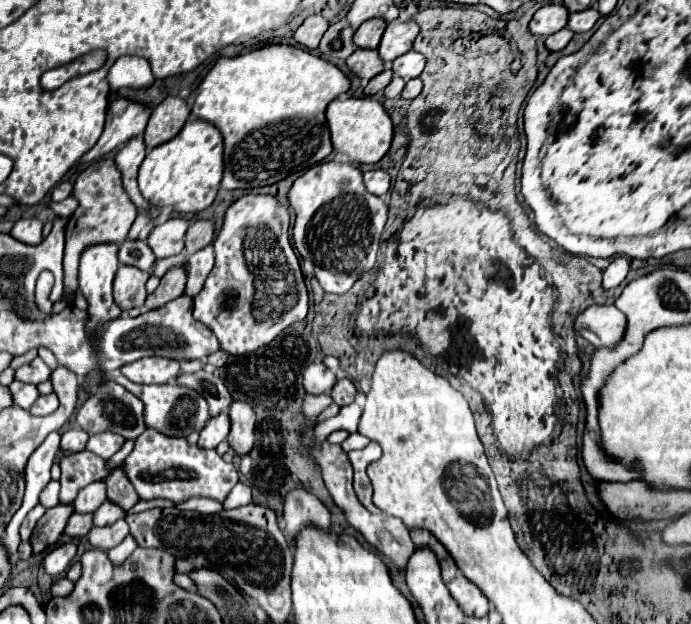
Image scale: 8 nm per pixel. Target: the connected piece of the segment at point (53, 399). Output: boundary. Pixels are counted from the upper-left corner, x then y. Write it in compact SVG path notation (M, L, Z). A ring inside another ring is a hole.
M47 394L47 396L39 396L35 400L35 404L29 408L29 412L33 416L49 416L59 408L59 400L55 394Z

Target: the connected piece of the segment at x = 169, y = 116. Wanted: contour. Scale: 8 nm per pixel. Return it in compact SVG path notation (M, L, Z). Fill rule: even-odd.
M177 96L165 98L149 118L149 124L145 128L145 144L149 148L155 148L175 138L181 132L187 118L189 118L189 106L185 100Z

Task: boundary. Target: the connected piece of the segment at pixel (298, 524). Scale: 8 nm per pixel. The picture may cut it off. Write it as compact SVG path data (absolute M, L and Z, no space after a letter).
M303 488L289 492L289 496L285 498L283 514L285 514L285 524L287 524L285 532L289 534L291 540L299 534L299 530L307 526L327 530L331 524L329 510L319 502L317 496L313 496L311 492Z

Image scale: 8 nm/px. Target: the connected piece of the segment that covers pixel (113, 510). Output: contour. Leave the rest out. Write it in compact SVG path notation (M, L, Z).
M105 500L95 512L93 512L93 524L95 526L111 526L115 520L125 518L125 512L121 512L121 506L117 506L111 500Z

